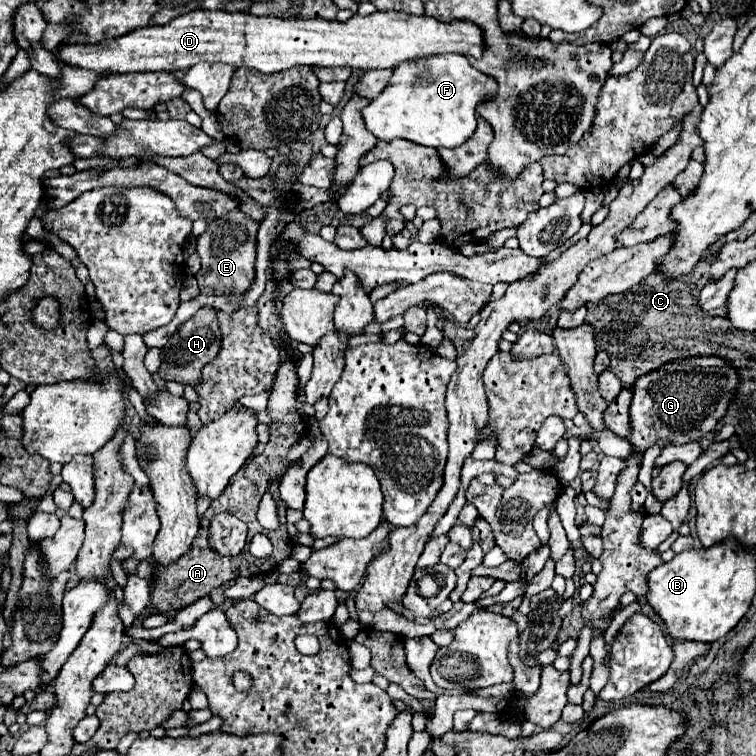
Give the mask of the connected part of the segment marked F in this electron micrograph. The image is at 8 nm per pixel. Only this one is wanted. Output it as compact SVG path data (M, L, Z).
M434 55L426 59L414 59L398 65L388 87L364 107L366 127L382 141L402 137L426 147L460 147L476 131L476 107L496 95L496 81L490 75L484 75L478 69L472 69L464 55Z

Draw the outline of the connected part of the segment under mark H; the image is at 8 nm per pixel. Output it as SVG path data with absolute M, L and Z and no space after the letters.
M202 307L190 321L178 327L178 331L170 337L168 345L164 345L160 351L162 351L162 365L160 365L158 375L164 381L176 381L180 385L190 385L196 389L200 385L200 375L202 375L204 365L208 365L220 351L218 309Z

